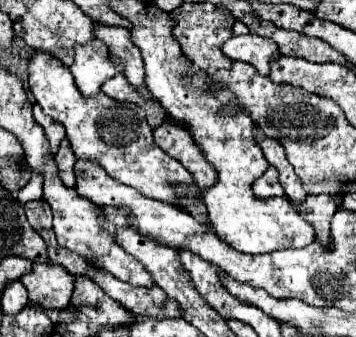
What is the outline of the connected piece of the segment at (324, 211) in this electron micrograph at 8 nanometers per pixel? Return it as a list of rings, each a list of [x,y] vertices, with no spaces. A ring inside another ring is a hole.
[[[308,194],[304,202],[294,204],[294,210],[300,212],[300,216],[310,222],[310,226],[314,228],[316,238],[328,248],[330,246],[330,220],[334,216],[334,212],[338,210],[334,196],[332,194]]]

